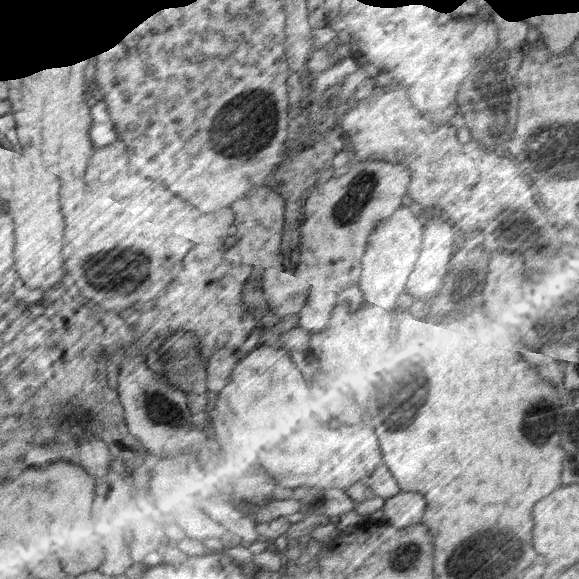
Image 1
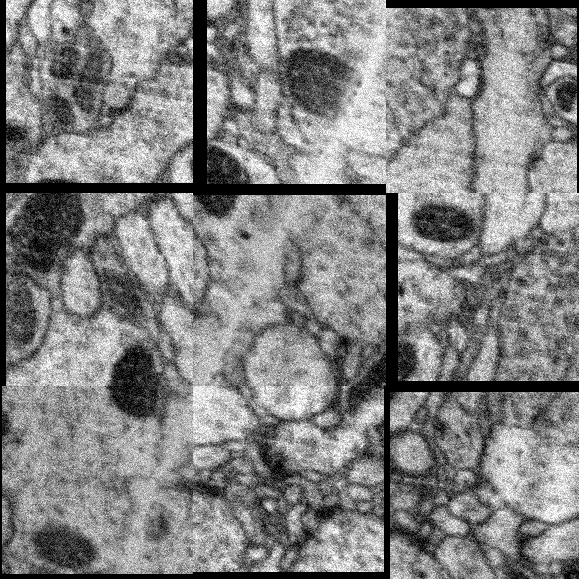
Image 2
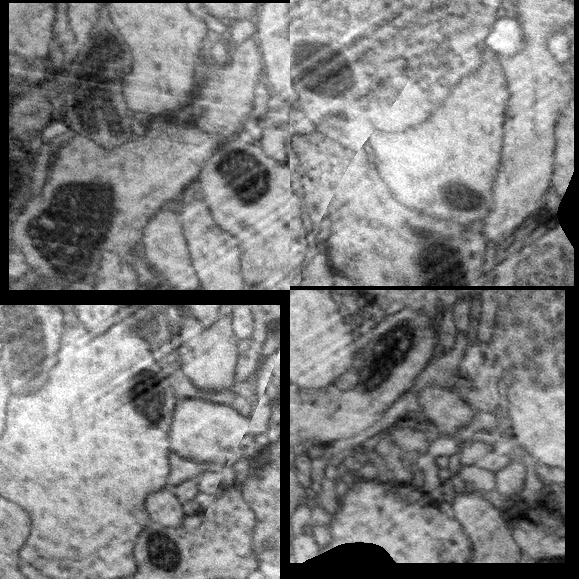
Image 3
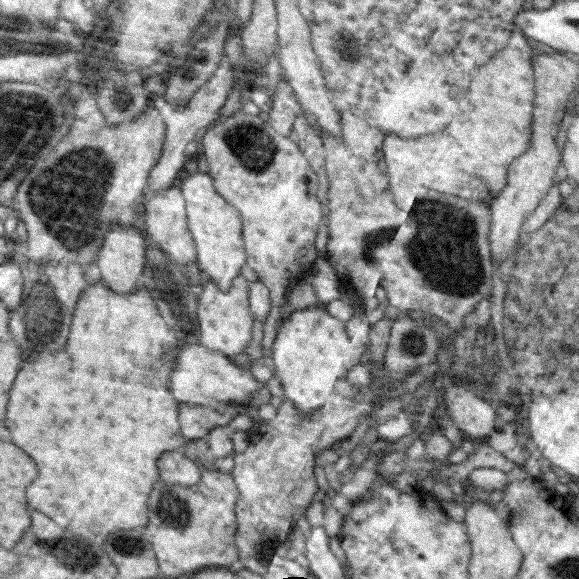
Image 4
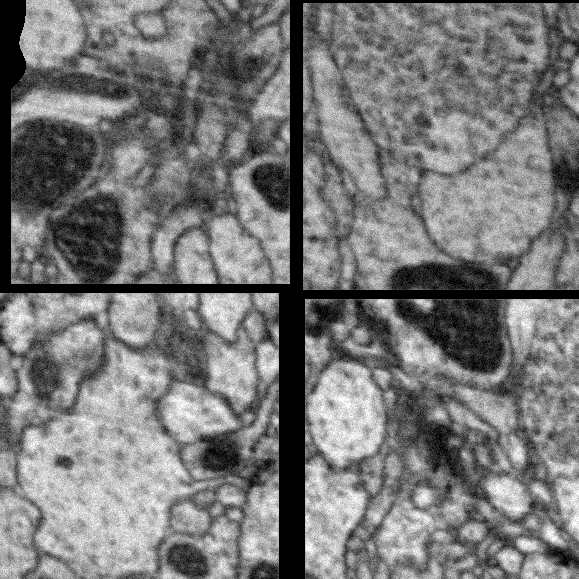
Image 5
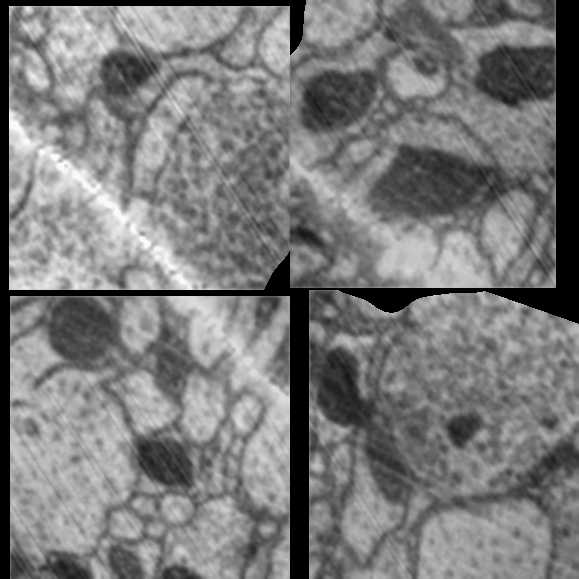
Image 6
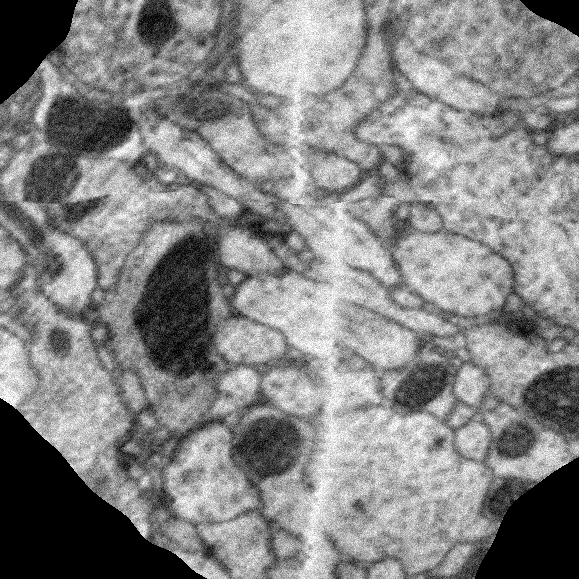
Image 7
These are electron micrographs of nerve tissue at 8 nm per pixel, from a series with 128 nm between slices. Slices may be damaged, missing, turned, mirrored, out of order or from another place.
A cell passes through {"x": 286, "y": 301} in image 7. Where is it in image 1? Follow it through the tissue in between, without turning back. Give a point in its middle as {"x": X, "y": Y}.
{"x": 392, "y": 248}

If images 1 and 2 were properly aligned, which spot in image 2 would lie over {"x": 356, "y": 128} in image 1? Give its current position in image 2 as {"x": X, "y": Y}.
{"x": 212, "y": 97}

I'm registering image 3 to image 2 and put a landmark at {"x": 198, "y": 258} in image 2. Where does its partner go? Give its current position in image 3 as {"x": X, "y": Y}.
{"x": 232, "y": 245}

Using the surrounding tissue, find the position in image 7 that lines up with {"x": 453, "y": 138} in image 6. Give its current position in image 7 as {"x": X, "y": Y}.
{"x": 137, "y": 275}

